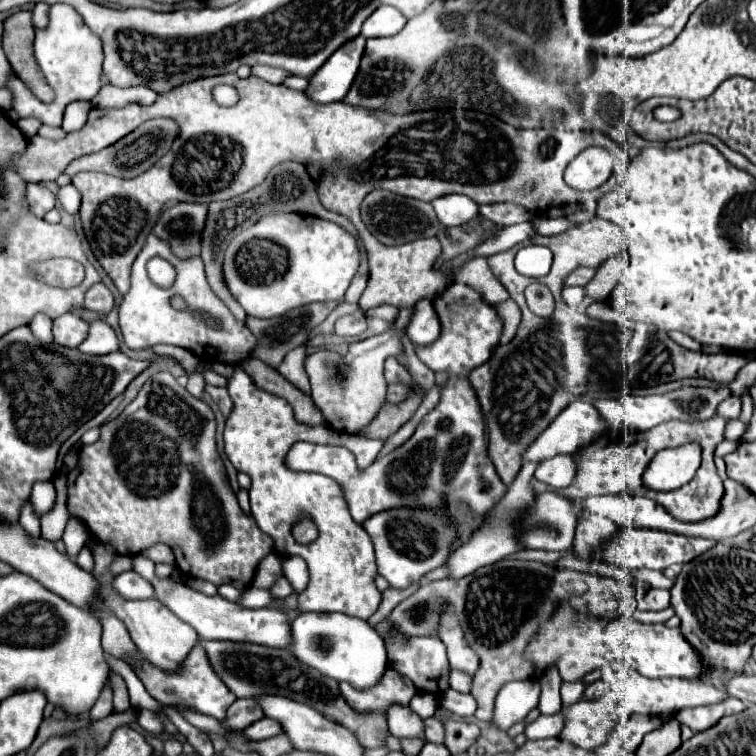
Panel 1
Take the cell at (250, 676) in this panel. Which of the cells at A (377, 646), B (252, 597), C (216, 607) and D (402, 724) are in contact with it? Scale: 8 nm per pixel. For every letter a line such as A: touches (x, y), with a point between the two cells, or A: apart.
A: touches (311, 667)
B: apart
C: touches (245, 641)
D: touches (386, 723)

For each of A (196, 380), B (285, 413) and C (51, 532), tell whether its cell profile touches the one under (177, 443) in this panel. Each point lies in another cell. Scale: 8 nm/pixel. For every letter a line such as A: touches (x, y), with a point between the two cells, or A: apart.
A: touches (191, 393)
B: touches (262, 530)
C: touches (67, 495)

